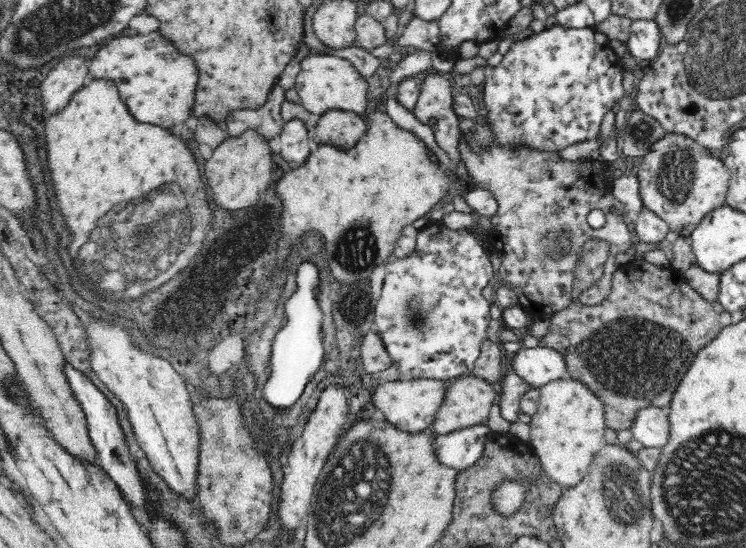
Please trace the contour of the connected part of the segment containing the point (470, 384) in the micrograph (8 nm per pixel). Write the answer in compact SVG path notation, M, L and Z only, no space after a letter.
M467 375L451 380L448 383L446 396L440 404L439 412L436 414L430 429L436 435L445 435L472 425L486 424L490 416L490 408L492 408L497 397L497 385L480 377Z

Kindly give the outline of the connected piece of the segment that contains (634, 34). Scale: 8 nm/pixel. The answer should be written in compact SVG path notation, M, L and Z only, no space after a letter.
M654 19L635 20L632 23L628 40L625 43L614 40L612 50L622 59L624 56L634 56L646 64L658 56L663 46L659 25Z

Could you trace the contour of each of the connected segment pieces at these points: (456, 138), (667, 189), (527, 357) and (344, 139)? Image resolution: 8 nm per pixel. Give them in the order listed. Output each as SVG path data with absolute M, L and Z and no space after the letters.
M438 73L429 75L420 85L420 96L413 112L422 124L430 126L440 148L459 165L458 144L465 135L460 129L460 119L452 107L454 97L448 76Z
M667 133L657 140L650 152L640 160L640 168L636 168L639 180L639 195L643 206L666 221L669 230L680 237L689 237L701 220L716 208L726 204L725 198L729 187L730 173L719 157L714 157L710 151L691 138L680 134Z
M522 346L515 352L512 366L516 375L538 390L551 380L564 378L567 373L564 355L550 347Z
M332 109L321 114L312 139L318 145L336 145L340 149L351 149L366 132L366 123L361 115Z

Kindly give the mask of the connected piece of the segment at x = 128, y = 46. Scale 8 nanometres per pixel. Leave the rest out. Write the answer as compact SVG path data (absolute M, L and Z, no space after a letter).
M157 31L149 34L138 33L134 36L121 36L109 40L102 45L89 60L89 70L92 79L112 79L116 81L116 87L120 91L120 99L128 105L128 111L136 118L136 121L150 124L158 124L162 128L171 128L176 124L186 122L192 116L194 106L194 92L198 84L198 66L194 64L192 56L184 56L178 47L164 39Z

